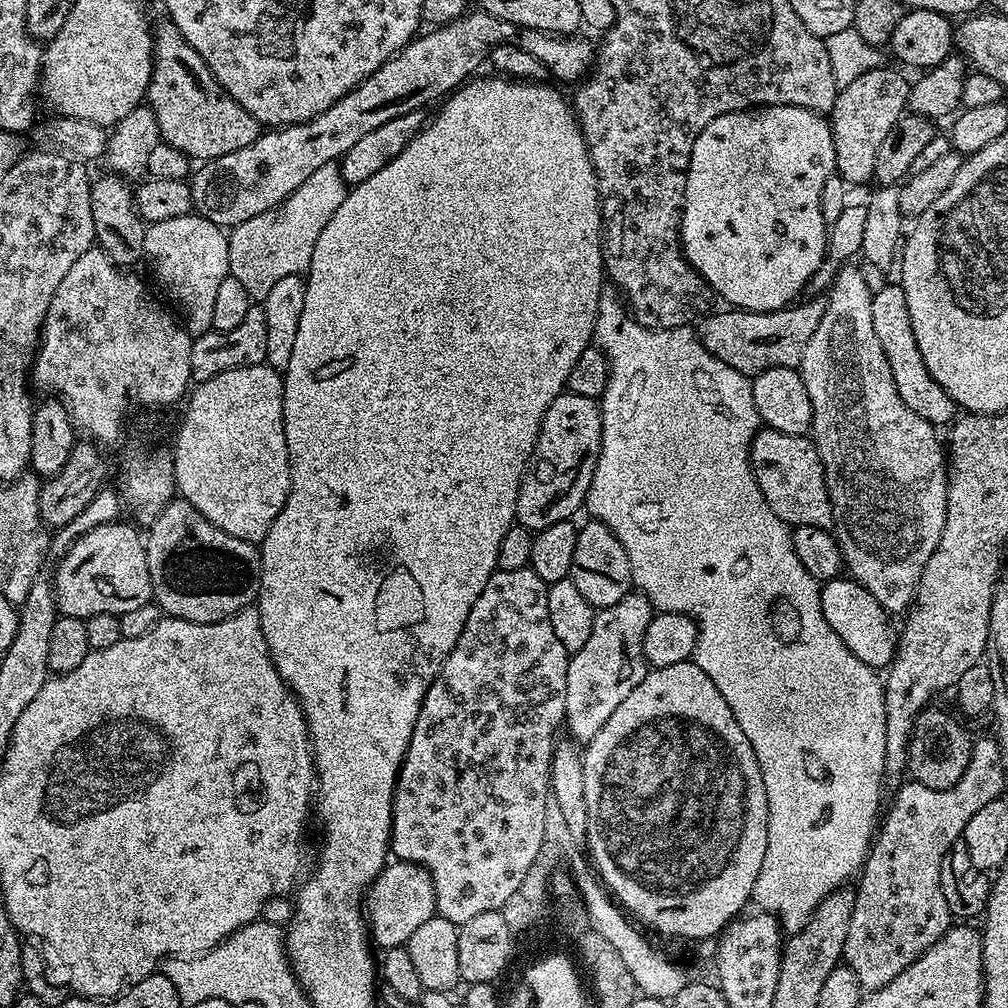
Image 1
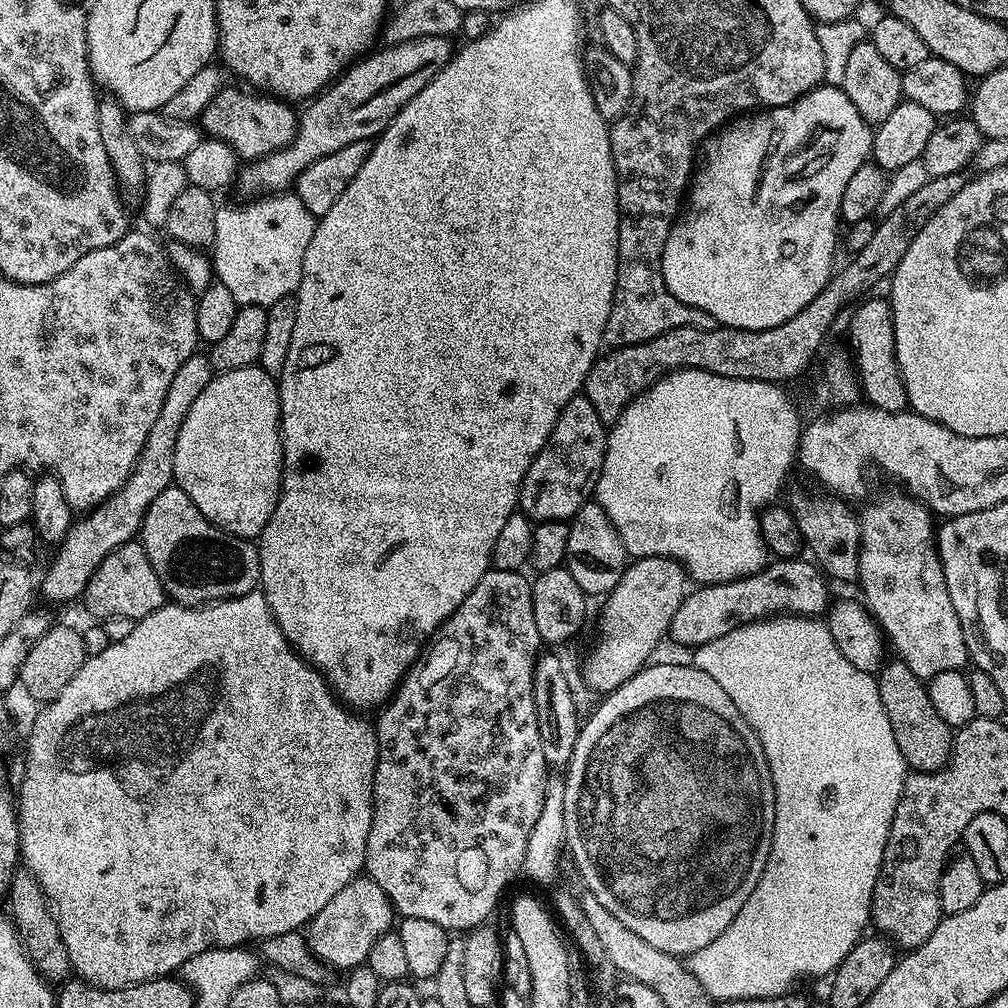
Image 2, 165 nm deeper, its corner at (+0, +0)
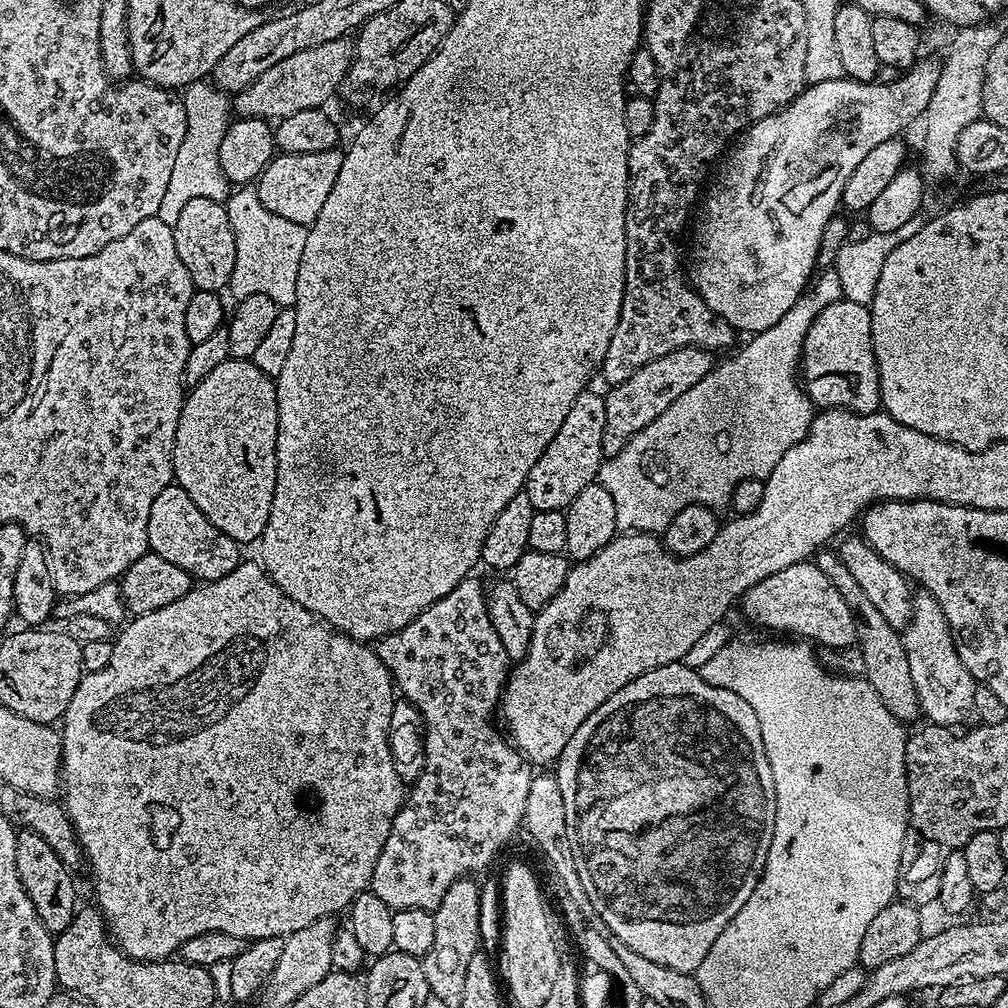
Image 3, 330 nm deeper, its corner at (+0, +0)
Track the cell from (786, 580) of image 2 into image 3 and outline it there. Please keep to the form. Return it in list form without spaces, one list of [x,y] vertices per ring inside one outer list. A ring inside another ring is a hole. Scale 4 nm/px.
[[[814,562],[786,566],[786,570],[770,574],[770,578],[762,578],[762,582],[744,592],[743,604],[745,618],[760,628],[770,628],[774,631],[771,633],[803,638],[813,645],[825,644],[835,650],[848,650],[855,645],[854,614],[850,614],[850,606],[846,606],[834,582]]]

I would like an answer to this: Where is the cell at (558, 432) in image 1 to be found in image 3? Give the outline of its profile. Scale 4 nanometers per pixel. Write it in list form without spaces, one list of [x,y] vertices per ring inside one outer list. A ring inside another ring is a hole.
[[[585,390],[574,398],[574,406],[570,406],[570,414],[566,414],[558,434],[550,438],[550,446],[542,450],[542,458],[538,458],[530,470],[526,491],[538,512],[567,509],[568,504],[599,477],[605,459],[602,430],[606,430],[606,406],[604,396],[592,391]]]

